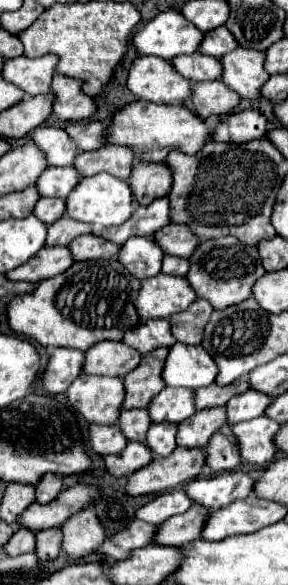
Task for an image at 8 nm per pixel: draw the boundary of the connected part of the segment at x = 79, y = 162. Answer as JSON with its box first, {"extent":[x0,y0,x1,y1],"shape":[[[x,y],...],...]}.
{"extent":[74,146,134,180],"shape":[[[104,146],[94,152],[80,152],[74,158],[74,168],[80,176],[94,176],[98,172],[108,172],[120,180],[128,180],[130,168],[134,164],[134,154],[128,146]]]}

